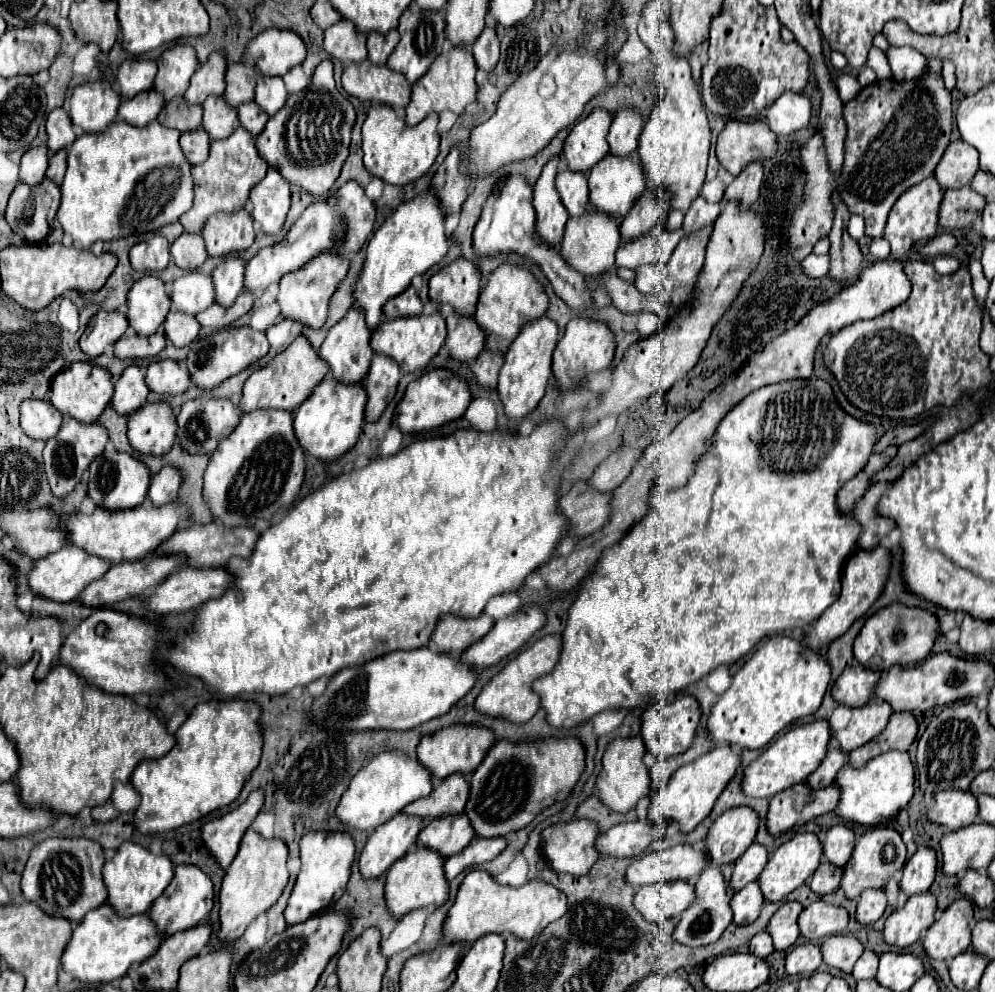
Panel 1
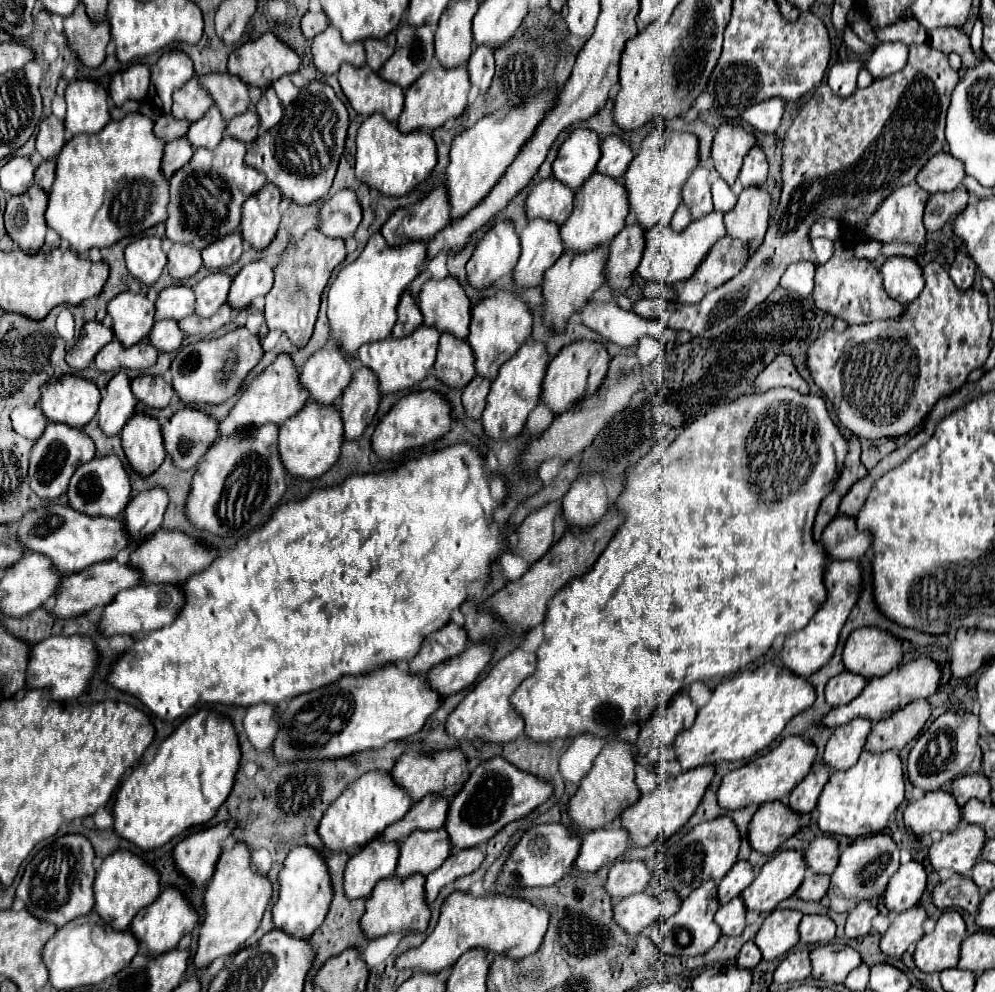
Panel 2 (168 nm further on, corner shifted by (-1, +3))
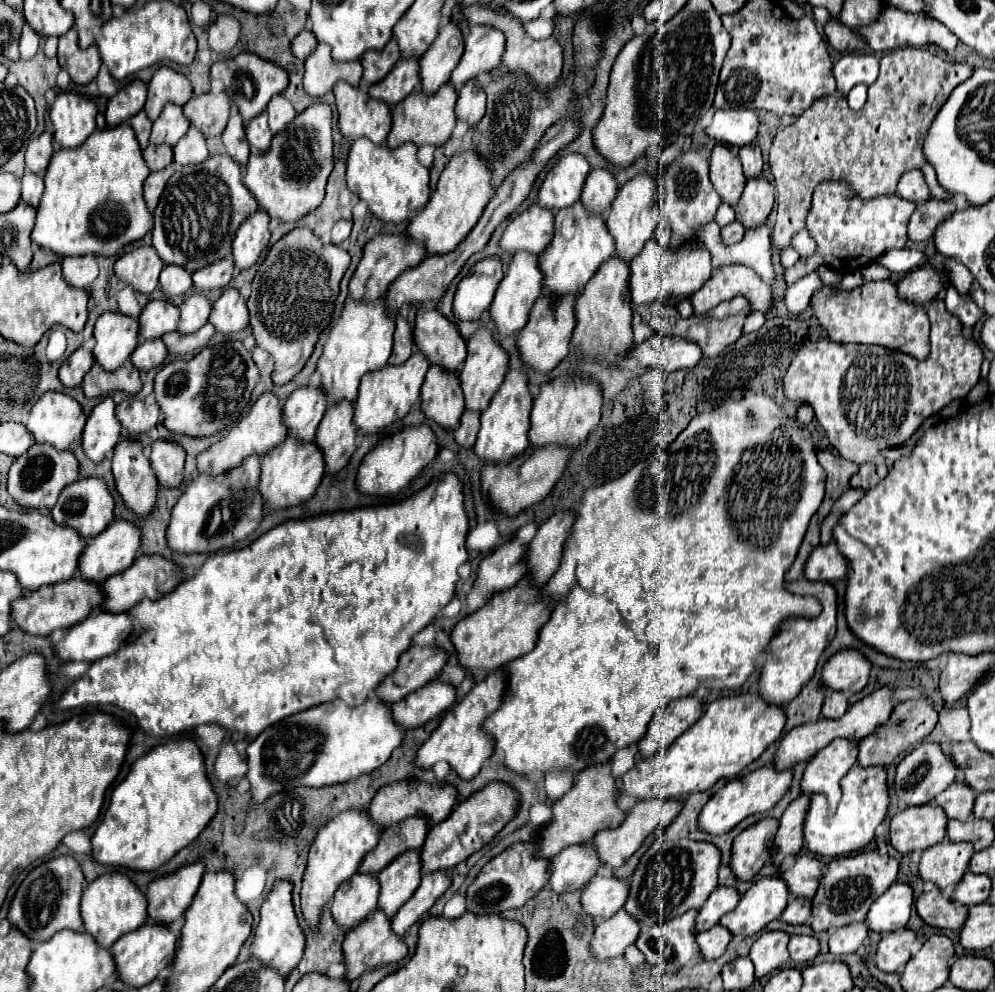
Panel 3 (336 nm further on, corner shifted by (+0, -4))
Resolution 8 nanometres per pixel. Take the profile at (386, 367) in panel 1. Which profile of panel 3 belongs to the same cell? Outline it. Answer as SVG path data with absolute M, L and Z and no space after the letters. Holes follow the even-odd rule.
M338 402L338 406L328 406L320 428L316 432L316 442L324 450L326 472L342 470L356 450L358 430L354 430L354 406L350 402Z

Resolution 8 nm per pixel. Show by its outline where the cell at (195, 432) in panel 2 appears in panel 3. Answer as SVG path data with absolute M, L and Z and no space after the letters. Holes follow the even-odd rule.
M156 440L152 444L150 462L156 470L160 486L178 488L184 482L186 452L176 440Z

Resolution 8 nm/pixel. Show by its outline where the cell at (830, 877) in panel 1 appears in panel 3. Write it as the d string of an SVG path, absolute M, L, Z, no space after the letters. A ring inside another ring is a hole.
M792 898L780 918L788 924L810 924L810 898Z

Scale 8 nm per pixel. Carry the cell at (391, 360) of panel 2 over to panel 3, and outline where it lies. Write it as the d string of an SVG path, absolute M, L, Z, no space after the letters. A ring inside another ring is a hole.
M414 352L402 366L386 364L382 370L374 370L374 374L366 374L366 378L362 378L360 382L358 402L354 404L354 422L358 430L362 434L376 434L376 432L382 432L386 426L394 424L396 420L404 418L420 396L420 388L428 368L430 368L430 362L426 362L422 354Z

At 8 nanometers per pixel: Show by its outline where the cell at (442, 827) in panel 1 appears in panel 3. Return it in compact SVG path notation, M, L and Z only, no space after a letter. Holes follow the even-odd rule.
M410 850L410 854L400 854L390 866L380 870L380 898L378 908L388 916L394 916L398 908L418 890L420 870L422 870L422 850Z

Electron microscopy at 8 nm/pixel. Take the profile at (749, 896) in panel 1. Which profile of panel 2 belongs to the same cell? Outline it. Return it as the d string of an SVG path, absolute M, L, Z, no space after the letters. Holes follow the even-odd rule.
M735 897L731 903L719 907L719 911L715 913L715 923L719 925L719 929L721 929L723 935L735 937L735 935L741 935L743 933L745 913L747 911L743 907L741 897Z

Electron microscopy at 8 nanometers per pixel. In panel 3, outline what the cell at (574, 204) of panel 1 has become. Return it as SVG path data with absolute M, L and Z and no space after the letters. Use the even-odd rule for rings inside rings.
M532 204L528 210L512 218L502 234L500 246L508 254L516 254L518 250L538 254L546 248L546 242L550 242L550 234L554 234L554 212Z

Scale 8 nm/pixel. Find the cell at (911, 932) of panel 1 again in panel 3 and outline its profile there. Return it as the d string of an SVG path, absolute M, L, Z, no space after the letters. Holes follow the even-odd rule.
M894 930L884 934L876 950L876 966L884 972L898 972L910 960L910 946L916 940L914 930Z

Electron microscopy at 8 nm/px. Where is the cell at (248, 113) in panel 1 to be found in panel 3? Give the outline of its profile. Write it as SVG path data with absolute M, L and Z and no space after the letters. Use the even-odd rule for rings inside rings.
M232 116L228 120L228 126L222 134L222 142L226 152L242 166L246 166L248 156L250 156L250 144L246 142L246 132L244 132L244 124L240 116Z

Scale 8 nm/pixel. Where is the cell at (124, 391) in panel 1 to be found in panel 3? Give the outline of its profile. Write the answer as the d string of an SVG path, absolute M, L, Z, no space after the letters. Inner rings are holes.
M104 396L102 402L98 406L94 406L92 414L88 416L88 422L86 422L86 428L82 434L84 452L96 464L102 462L106 458L106 454L112 452L116 442L120 440L122 426L118 426L114 408L116 408L116 404L114 404L112 396Z

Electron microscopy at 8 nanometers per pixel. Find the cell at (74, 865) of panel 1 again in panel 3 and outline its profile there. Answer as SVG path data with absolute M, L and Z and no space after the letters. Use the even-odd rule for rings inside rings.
M58 856L58 858L46 860L40 866L32 868L28 876L22 880L10 904L8 918L34 942L50 940L54 932L64 928L82 932L82 918L78 914L82 886L84 886L84 874L82 874L80 862L74 856Z

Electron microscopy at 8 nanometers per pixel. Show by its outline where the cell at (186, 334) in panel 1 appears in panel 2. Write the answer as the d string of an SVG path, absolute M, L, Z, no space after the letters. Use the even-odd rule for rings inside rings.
M157 321L149 333L149 345L153 345L157 351L177 351L181 347L183 333L179 331L177 323L171 321Z

